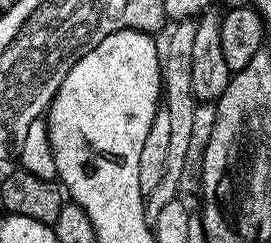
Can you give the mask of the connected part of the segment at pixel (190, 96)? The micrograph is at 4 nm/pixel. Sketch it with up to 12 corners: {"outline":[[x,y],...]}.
{"outline":[[177,20],[161,60],[170,116],[167,171],[145,198],[154,225],[177,200],[197,107],[191,51],[197,22]]}

